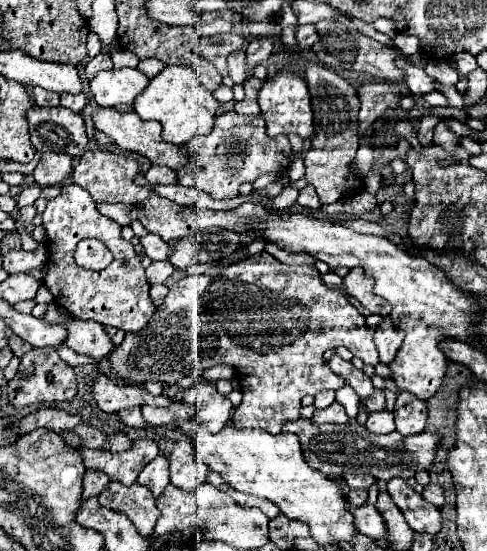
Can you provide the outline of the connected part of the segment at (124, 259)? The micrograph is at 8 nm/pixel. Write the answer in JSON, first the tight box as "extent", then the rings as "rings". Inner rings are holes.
{"extent":[42,184,156,332],"rings":[[[64,184],[60,196],[48,202],[42,218],[44,218],[42,226],[46,228],[48,234],[46,242],[50,252],[44,286],[52,292],[54,302],[78,320],[96,320],[100,324],[114,326],[124,332],[142,330],[152,318],[156,306],[148,296],[150,284],[146,280],[140,256],[134,252],[134,246],[120,236],[122,226],[102,216],[96,210],[96,204],[90,198],[90,194],[86,194],[82,186],[76,184]],[[82,238],[96,238],[104,242],[114,254],[112,264],[102,272],[78,268],[74,262],[74,250]]]}

